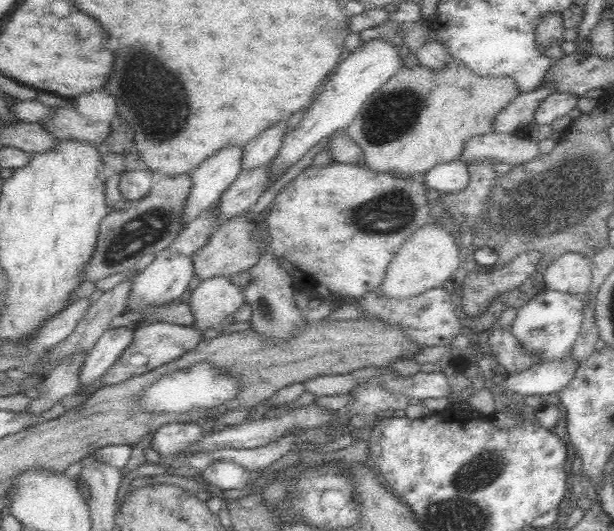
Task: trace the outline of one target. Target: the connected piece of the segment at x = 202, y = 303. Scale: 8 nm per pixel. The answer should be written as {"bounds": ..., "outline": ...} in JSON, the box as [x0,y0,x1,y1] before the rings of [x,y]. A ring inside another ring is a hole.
{"bounds":[190,276,243,329],"outline":[[[230,276],[202,280],[190,297],[194,326],[217,329],[227,316],[237,312],[243,304],[242,287],[233,284]]]}

